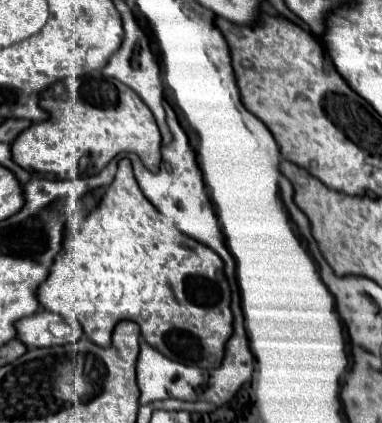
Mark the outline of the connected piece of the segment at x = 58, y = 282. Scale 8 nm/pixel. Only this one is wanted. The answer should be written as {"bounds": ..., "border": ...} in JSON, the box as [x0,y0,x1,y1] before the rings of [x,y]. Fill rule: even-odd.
{"bounds":[37,159,233,369],"border":[[[129,159],[119,161],[113,183],[83,221],[75,223],[75,219],[67,219],[63,236],[61,252],[49,269],[49,277],[37,287],[37,301],[43,309],[67,321],[77,319],[85,337],[101,347],[111,343],[115,323],[129,319],[141,327],[141,337],[165,357],[201,369],[221,365],[225,341],[233,333],[233,315],[229,309],[231,289],[223,275],[223,261],[213,249],[183,235],[171,223],[161,221],[159,211],[139,191]]]}

